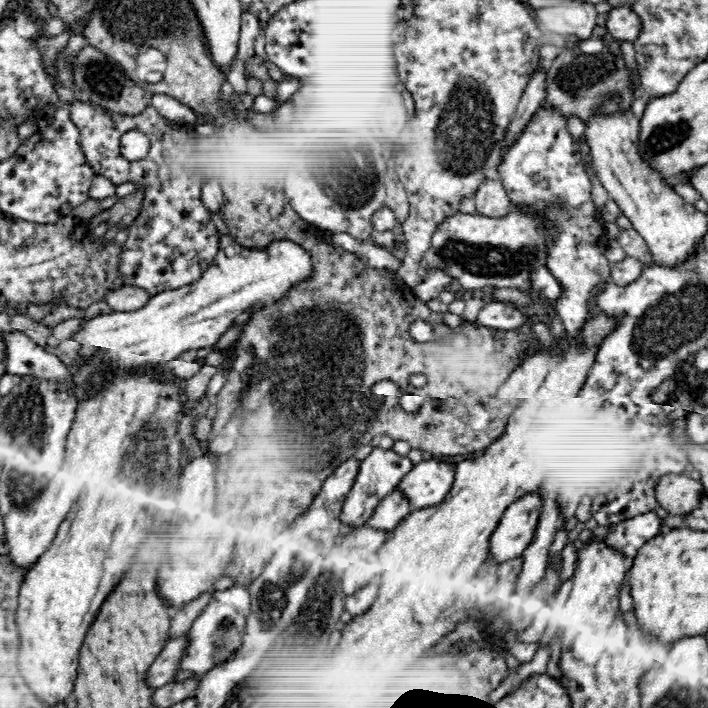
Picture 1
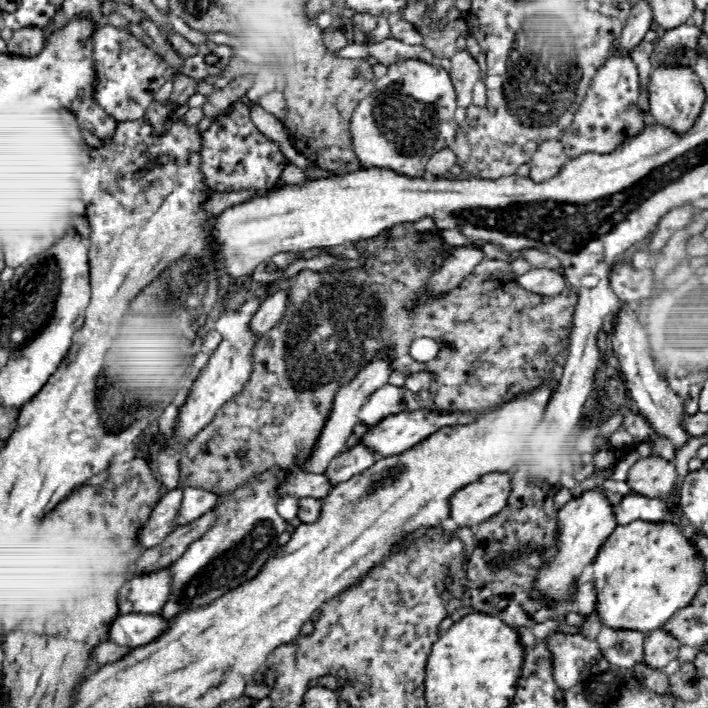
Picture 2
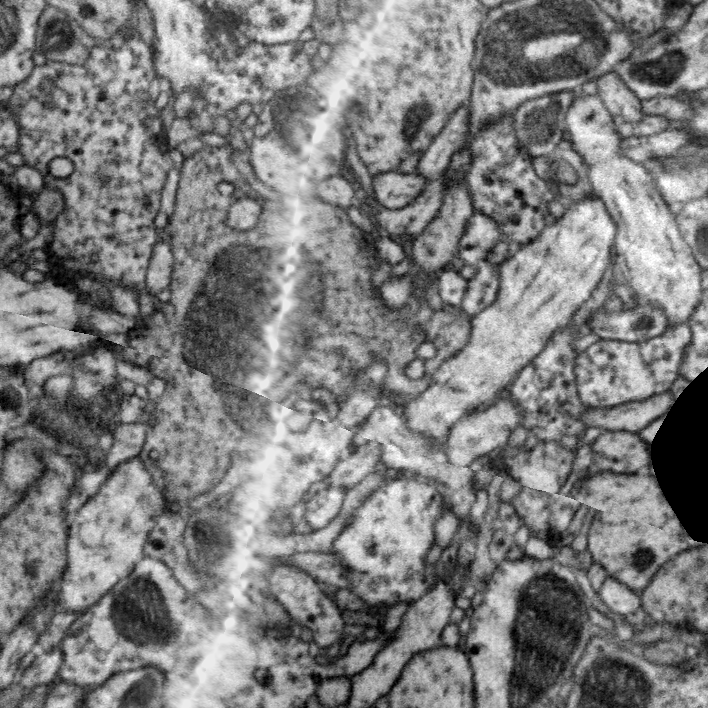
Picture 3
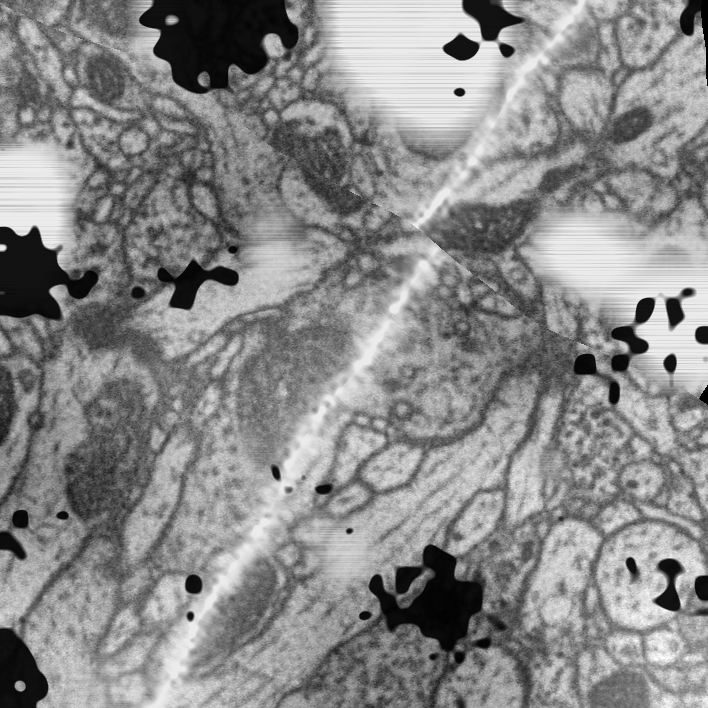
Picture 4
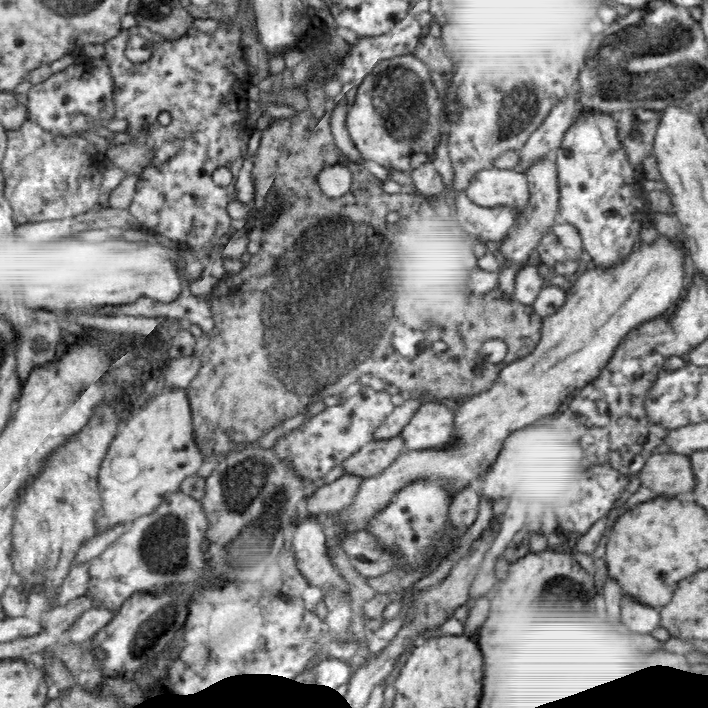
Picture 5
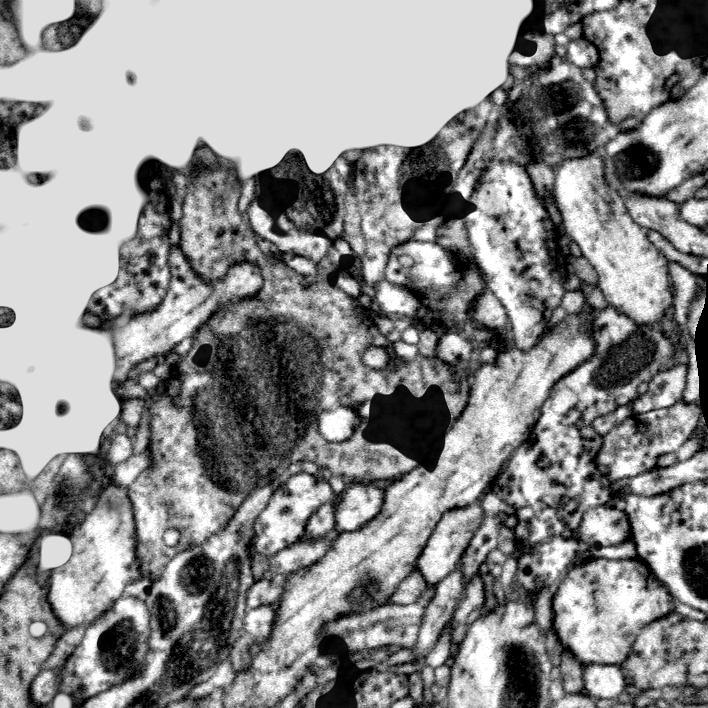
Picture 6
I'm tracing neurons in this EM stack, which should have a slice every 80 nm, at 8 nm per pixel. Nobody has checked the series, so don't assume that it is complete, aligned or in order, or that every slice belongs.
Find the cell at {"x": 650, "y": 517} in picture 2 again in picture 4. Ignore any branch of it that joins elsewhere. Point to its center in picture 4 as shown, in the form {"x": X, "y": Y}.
{"x": 614, "y": 515}

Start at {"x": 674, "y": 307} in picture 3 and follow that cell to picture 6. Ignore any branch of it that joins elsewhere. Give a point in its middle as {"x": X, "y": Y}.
{"x": 634, "y": 275}

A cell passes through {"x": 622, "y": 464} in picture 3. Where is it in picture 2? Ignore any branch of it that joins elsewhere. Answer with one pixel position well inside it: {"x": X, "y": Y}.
{"x": 655, "y": 476}

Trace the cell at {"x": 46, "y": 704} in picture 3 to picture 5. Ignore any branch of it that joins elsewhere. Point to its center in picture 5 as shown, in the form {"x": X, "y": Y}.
{"x": 83, "y": 629}

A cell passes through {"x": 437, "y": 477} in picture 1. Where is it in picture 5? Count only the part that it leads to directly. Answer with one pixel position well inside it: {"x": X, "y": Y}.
{"x": 433, "y": 429}

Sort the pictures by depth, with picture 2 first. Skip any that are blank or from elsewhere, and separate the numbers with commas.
2, 4, 1, 6, 5, 3

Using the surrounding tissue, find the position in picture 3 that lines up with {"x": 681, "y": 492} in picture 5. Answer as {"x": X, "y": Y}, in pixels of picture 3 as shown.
{"x": 629, "y": 467}

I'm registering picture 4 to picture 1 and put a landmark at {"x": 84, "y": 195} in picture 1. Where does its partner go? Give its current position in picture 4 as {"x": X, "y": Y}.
{"x": 79, "y": 191}

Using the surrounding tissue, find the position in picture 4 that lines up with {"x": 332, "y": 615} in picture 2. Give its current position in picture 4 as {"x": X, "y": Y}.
{"x": 338, "y": 658}

